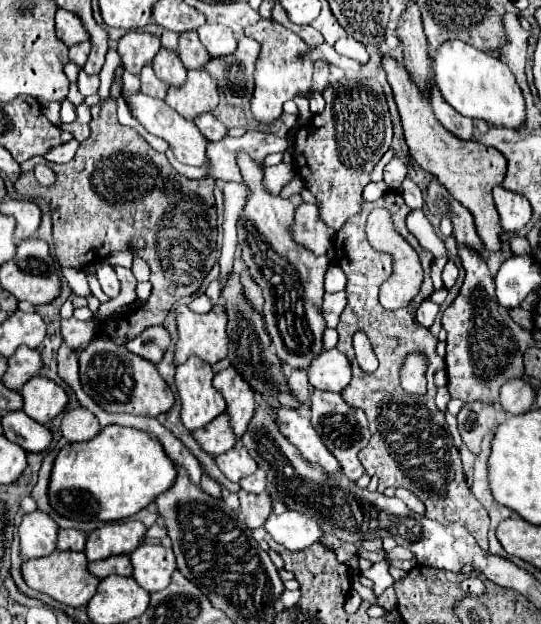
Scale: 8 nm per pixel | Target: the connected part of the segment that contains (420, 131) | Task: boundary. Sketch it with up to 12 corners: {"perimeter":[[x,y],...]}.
{"perimeter":[[393,55],[393,89],[413,161],[463,203],[499,251],[493,187],[501,151],[451,135]]}

